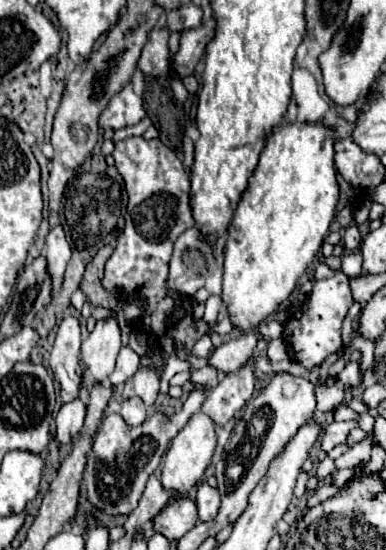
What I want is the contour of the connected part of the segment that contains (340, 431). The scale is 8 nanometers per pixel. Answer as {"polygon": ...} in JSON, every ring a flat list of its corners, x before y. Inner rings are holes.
{"polygon":[[353,419,353,421,339,421,339,423,333,421,333,423,327,425,325,431,323,431,323,437,321,437,321,449,329,453,333,447,347,443,347,435,349,435,349,431,355,429,355,427,359,427,357,419]]}

